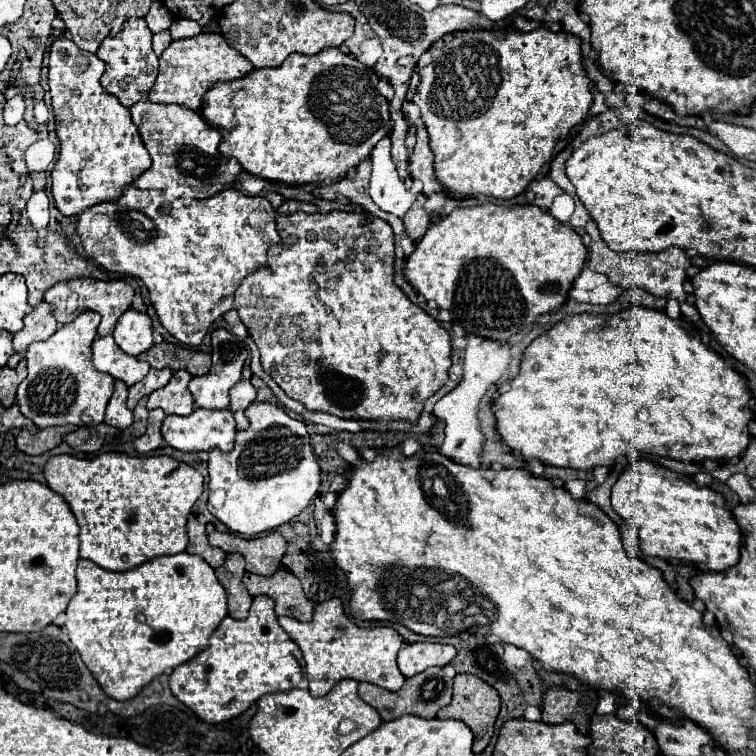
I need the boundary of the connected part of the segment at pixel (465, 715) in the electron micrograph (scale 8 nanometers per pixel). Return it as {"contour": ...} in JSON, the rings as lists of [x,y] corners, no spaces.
{"contour":[[[461,673],[455,677],[455,685],[453,685],[453,701],[443,707],[437,717],[439,719],[461,719],[463,723],[467,723],[475,735],[475,741],[473,741],[473,753],[481,753],[491,737],[493,737],[493,725],[495,725],[495,719],[499,715],[499,707],[501,707],[501,699],[499,699],[499,693],[495,693],[495,689],[491,685],[487,685],[483,679],[471,675],[471,673]]]}

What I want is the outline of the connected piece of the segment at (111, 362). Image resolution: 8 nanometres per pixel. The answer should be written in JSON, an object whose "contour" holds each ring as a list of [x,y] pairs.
{"contour":[[[111,335],[97,337],[93,341],[93,365],[95,369],[109,373],[113,379],[121,379],[127,385],[139,383],[149,373],[149,363],[139,361],[133,355],[127,355],[119,349]]]}

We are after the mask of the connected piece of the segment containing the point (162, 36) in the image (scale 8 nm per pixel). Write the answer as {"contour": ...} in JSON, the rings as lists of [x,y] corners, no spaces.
{"contour":[[[161,31],[161,33],[155,33],[155,35],[153,35],[153,51],[155,51],[157,55],[161,55],[163,49],[165,49],[169,43],[171,43],[169,31]]]}

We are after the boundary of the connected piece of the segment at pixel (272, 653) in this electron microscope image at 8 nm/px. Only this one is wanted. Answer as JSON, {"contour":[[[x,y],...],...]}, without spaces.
{"contour":[[[257,595],[253,599],[247,619],[233,619],[227,615],[219,623],[219,627],[211,633],[209,647],[199,651],[187,663],[181,663],[179,667],[173,669],[169,677],[169,685],[171,685],[173,695],[181,703],[185,703],[197,717],[201,717],[207,723],[221,723],[221,721],[241,715],[251,703],[255,703],[265,693],[289,691],[295,687],[307,689],[307,677],[305,677],[303,667],[305,667],[305,661],[301,657],[299,647],[291,641],[291,637],[277,623],[273,599],[267,595]]]}

